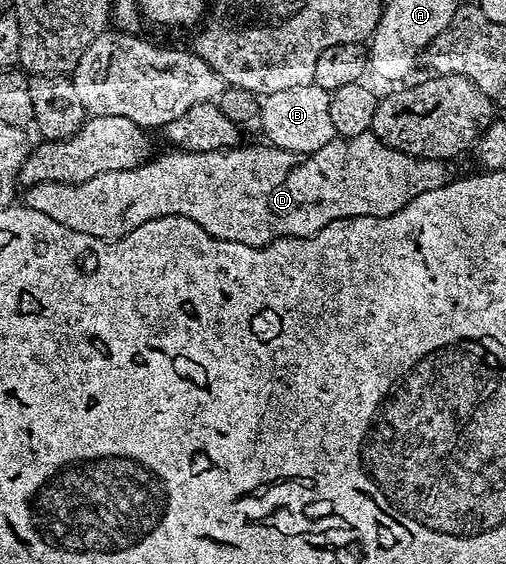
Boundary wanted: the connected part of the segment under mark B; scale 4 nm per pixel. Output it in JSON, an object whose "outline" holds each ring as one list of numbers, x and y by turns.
{"outline":[[310,83,294,86,290,90,274,90,274,94,260,101,258,125,268,135,267,143,289,154,307,154,322,150,331,140,337,139,334,122,330,122,330,98,332,93,322,86]]}

